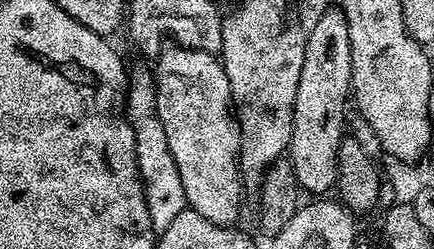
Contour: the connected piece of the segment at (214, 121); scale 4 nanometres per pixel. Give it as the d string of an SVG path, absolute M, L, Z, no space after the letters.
M179 45L165 46L157 56L158 63L154 66L154 82L156 84L156 112L162 127L165 130L166 141L169 142L170 153L174 156L176 167L178 167L179 177L182 180L182 187L186 191L188 207L196 211L200 216L206 217L208 221L220 226L231 226L240 211L240 201L244 197L242 180L239 176L239 153L240 153L240 128L238 127L234 109L232 106L232 90L230 89L229 78L225 73L223 62L213 53L202 50L190 50L188 47Z

